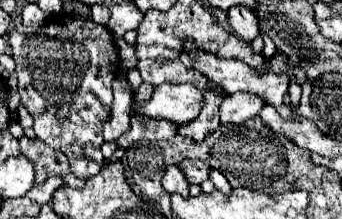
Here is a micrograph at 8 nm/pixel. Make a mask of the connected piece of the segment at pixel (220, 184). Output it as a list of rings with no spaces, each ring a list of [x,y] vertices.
[[[212,169],[212,173],[210,173],[210,179],[212,179],[212,183],[216,185],[216,189],[220,189],[222,193],[228,193],[228,191],[232,191],[232,187],[230,187],[228,179],[226,179],[226,177],[224,177],[220,171]]]

